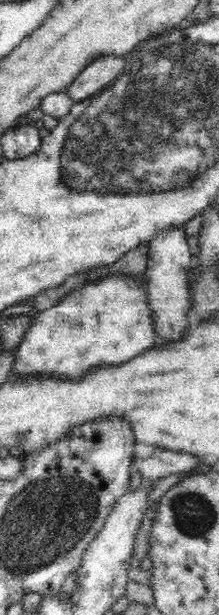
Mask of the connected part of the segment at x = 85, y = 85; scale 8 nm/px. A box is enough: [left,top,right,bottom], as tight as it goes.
[65,55,124,102]

